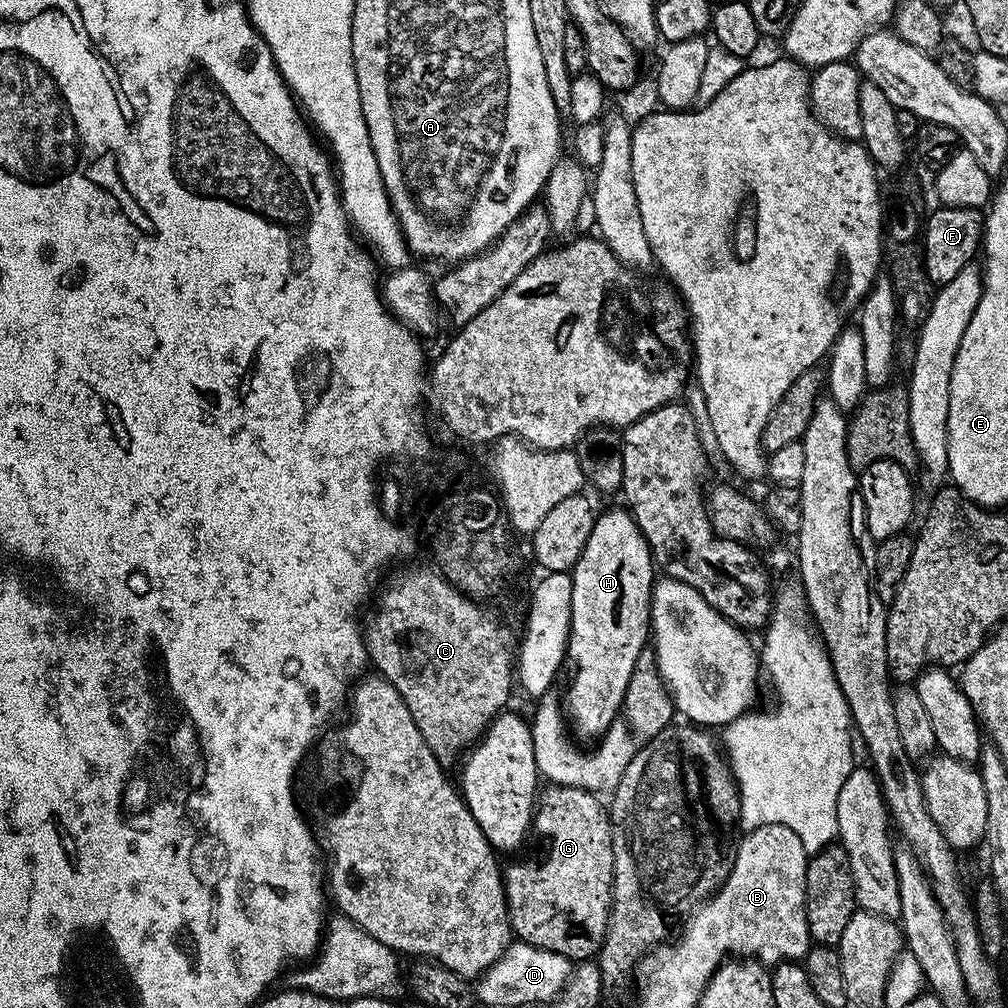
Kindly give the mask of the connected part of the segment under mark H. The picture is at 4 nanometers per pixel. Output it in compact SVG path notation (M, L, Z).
M612 508L609 512L600 512L596 517L594 526L590 530L590 538L578 558L578 562L572 567L571 575L573 582L573 594L570 599L572 607L572 624L569 626L567 663L572 663L572 681L568 684L568 706L567 713L572 716L575 732L580 736L588 738L598 738L605 734L619 717L624 707L624 695L627 692L627 684L630 682L631 674L634 673L635 663L638 662L639 654L646 648L650 640L650 609L652 606L652 586L654 583L654 557L647 544L646 537L641 534L640 528L636 524L636 519L631 511L623 512L620 508Z

